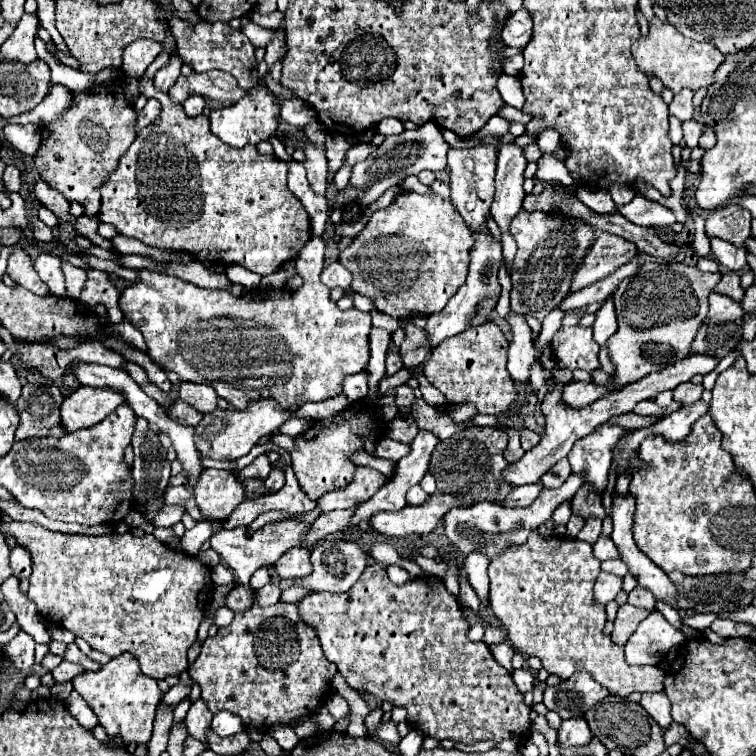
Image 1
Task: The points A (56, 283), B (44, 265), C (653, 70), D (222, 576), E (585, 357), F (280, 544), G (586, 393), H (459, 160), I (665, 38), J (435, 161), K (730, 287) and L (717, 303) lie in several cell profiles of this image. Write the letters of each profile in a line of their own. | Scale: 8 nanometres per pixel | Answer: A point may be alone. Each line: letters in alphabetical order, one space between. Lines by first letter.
A B
C I
D
E
F
G
H
J
K
L

